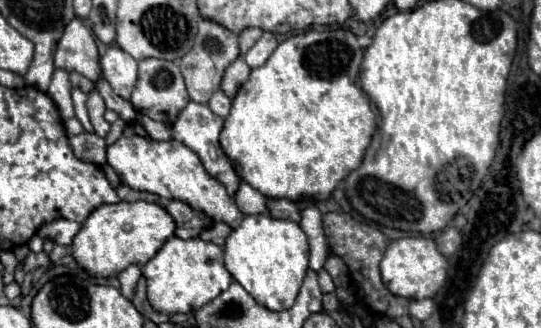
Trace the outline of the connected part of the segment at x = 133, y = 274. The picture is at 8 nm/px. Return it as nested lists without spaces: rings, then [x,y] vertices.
[[[128,266],[124,272],[118,274],[118,280],[120,280],[120,292],[126,296],[126,298],[132,298],[134,296],[134,286],[138,282],[138,278],[142,276],[140,268],[138,266]]]

